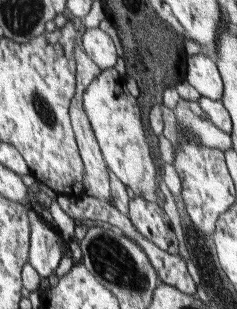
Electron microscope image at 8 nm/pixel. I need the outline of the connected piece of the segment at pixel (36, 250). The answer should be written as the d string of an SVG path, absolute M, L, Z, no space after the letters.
M24 200L20 206L24 208L24 214L28 214L28 220L30 220L28 266L34 266L34 270L42 278L48 278L48 274L54 274L54 268L58 266L60 258L68 252L68 246L62 248L58 244L58 232L50 230L50 226L46 226L36 216L36 212L28 204L28 200Z

